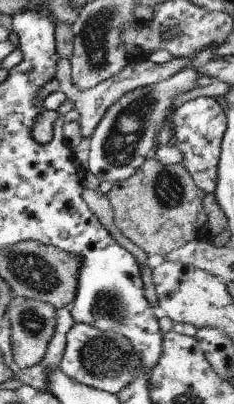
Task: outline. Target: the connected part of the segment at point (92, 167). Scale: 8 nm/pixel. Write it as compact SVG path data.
M194 68L180 69L162 82L135 88L115 100L108 110L104 111L96 128L88 137L89 152L86 158L86 170L92 173L92 177L94 176L98 182L110 182L113 185L132 176L150 155L150 150L156 141L156 132L162 126L166 114L172 111L174 98L196 87L196 80L199 77L200 74L196 74Z

